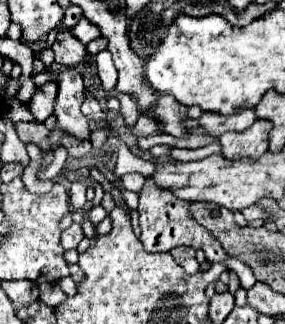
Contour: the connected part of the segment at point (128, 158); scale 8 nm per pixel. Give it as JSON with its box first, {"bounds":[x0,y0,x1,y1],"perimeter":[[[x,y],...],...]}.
{"bounds":[109,137,155,177],"perimeter":[[[109,137],[112,139],[112,141],[118,145],[118,152],[117,152],[117,160],[116,160],[116,166],[114,170],[114,174],[117,177],[121,177],[128,173],[141,173],[143,176],[148,177],[153,174],[155,171],[155,164],[150,161],[145,161],[136,155],[132,154],[130,149],[127,147],[125,142],[121,139],[122,143],[119,143],[115,138]]]}

